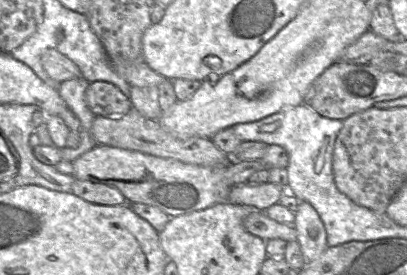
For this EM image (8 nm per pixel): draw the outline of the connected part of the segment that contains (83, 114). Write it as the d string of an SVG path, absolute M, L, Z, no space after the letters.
M83 77L65 80L58 84L57 91L65 101L67 107L77 116L81 122L78 131L80 144L77 148L60 148L62 160L73 161L83 153L89 151L97 145L90 131L92 128L95 114L86 104L85 92L89 82Z

